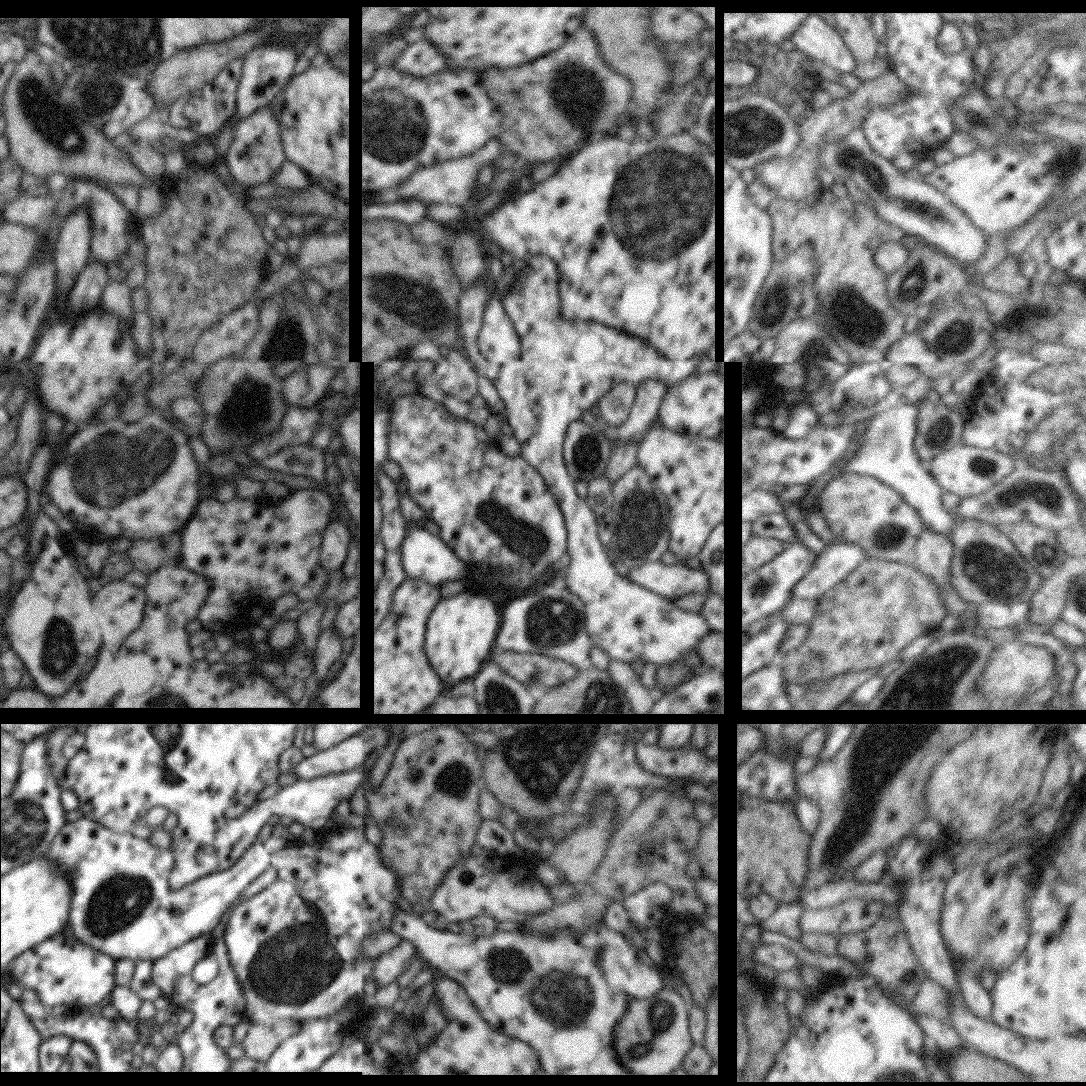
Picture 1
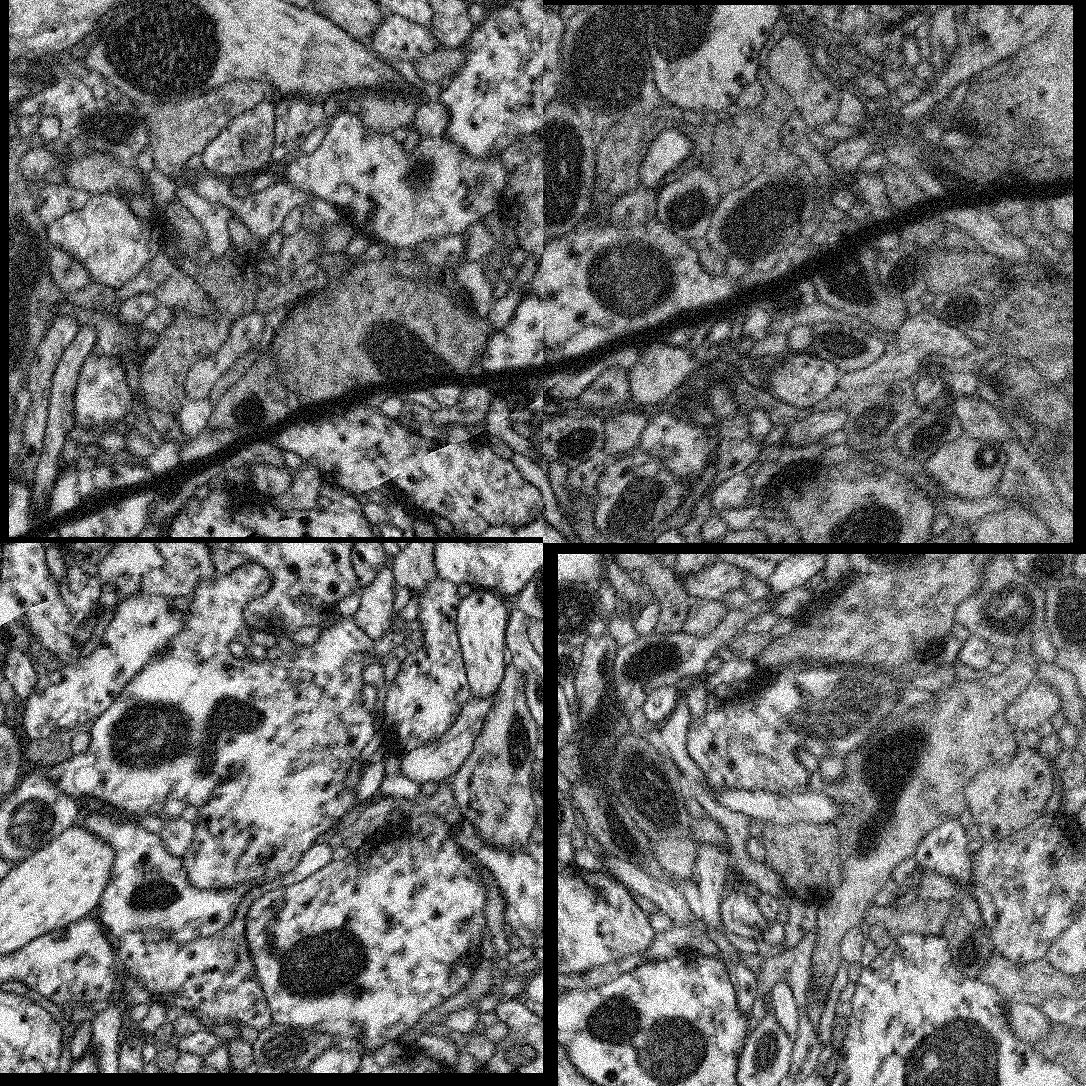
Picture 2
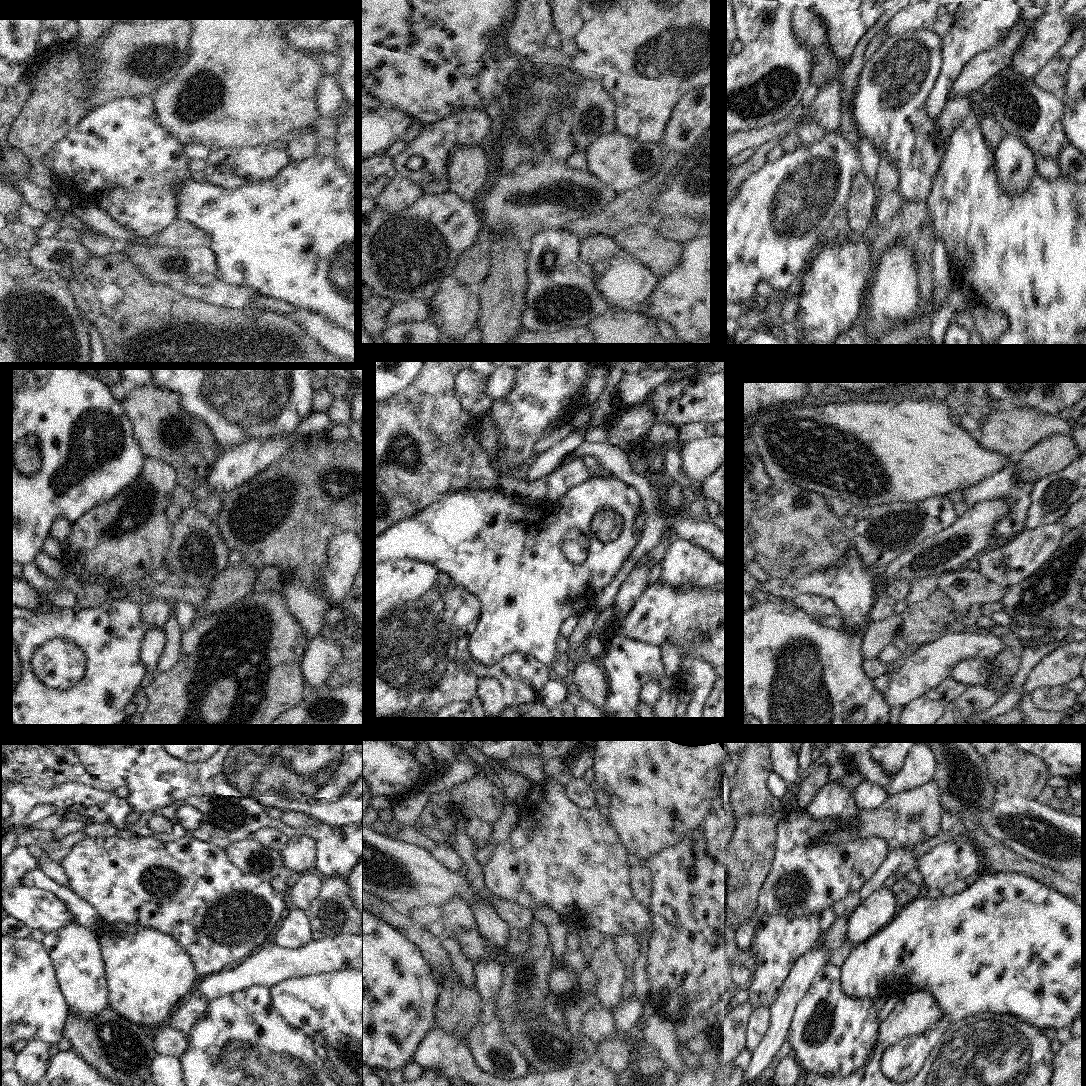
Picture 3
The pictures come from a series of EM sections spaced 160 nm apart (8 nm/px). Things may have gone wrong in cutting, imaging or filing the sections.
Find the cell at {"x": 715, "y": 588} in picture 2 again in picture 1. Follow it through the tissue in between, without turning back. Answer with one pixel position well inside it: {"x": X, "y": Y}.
{"x": 673, "y": 582}

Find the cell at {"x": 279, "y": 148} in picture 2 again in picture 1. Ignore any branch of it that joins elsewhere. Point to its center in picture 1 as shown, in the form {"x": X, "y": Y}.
{"x": 267, "y": 69}

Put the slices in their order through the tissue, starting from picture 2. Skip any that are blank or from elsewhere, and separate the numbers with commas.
2, 1, 3

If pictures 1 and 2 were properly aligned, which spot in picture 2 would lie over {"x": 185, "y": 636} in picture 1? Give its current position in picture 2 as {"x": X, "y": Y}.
{"x": 233, "y": 639}

